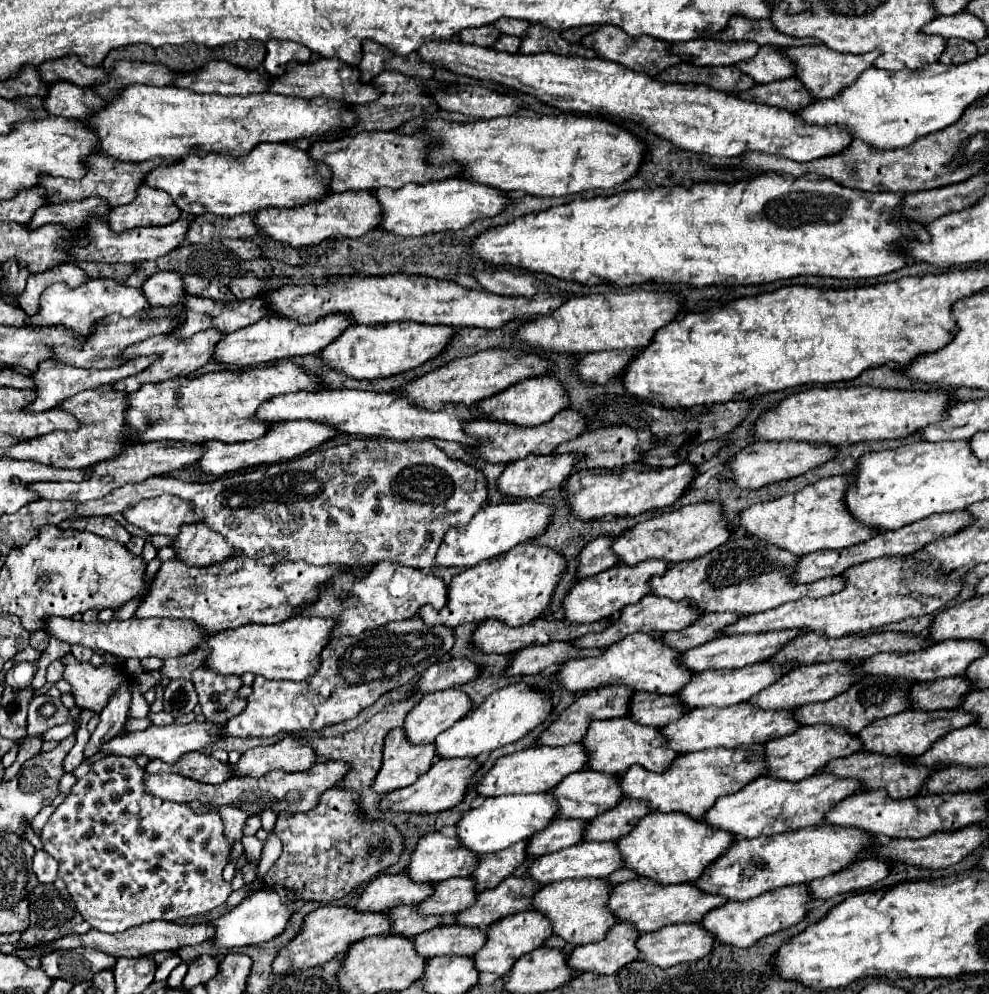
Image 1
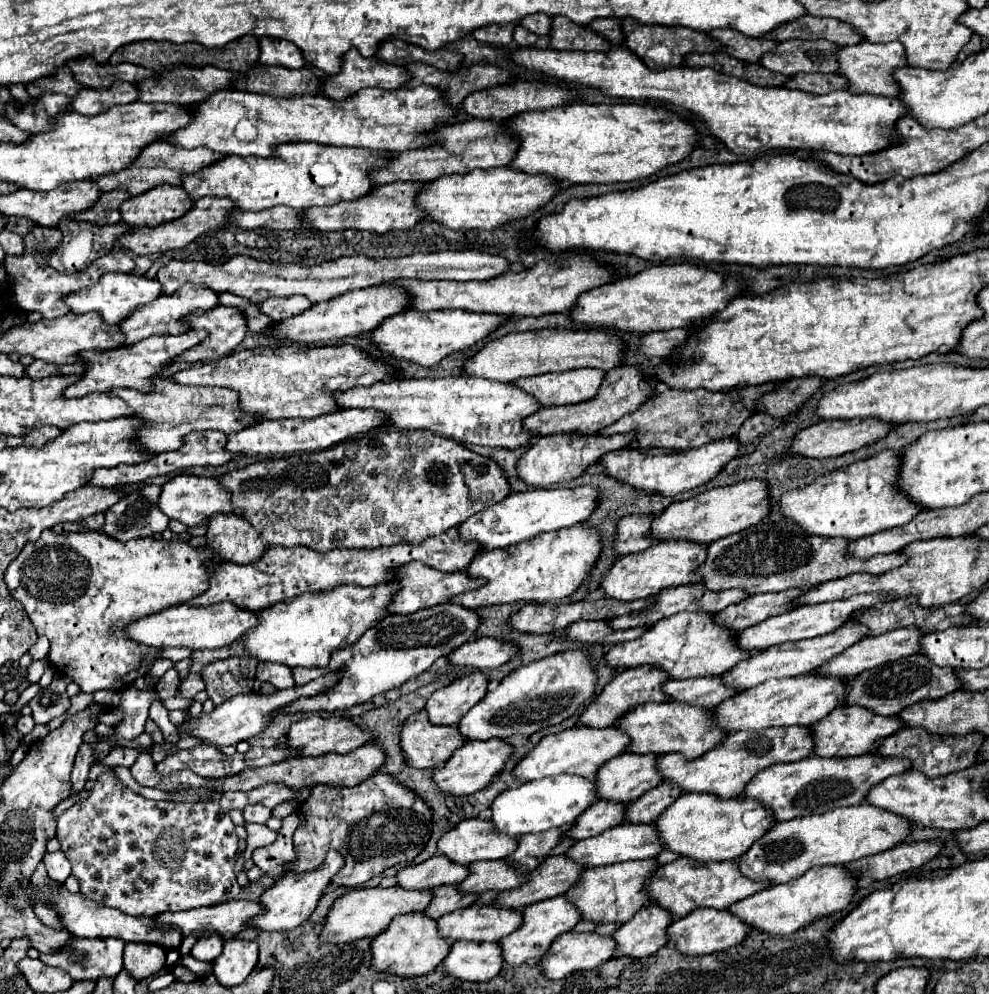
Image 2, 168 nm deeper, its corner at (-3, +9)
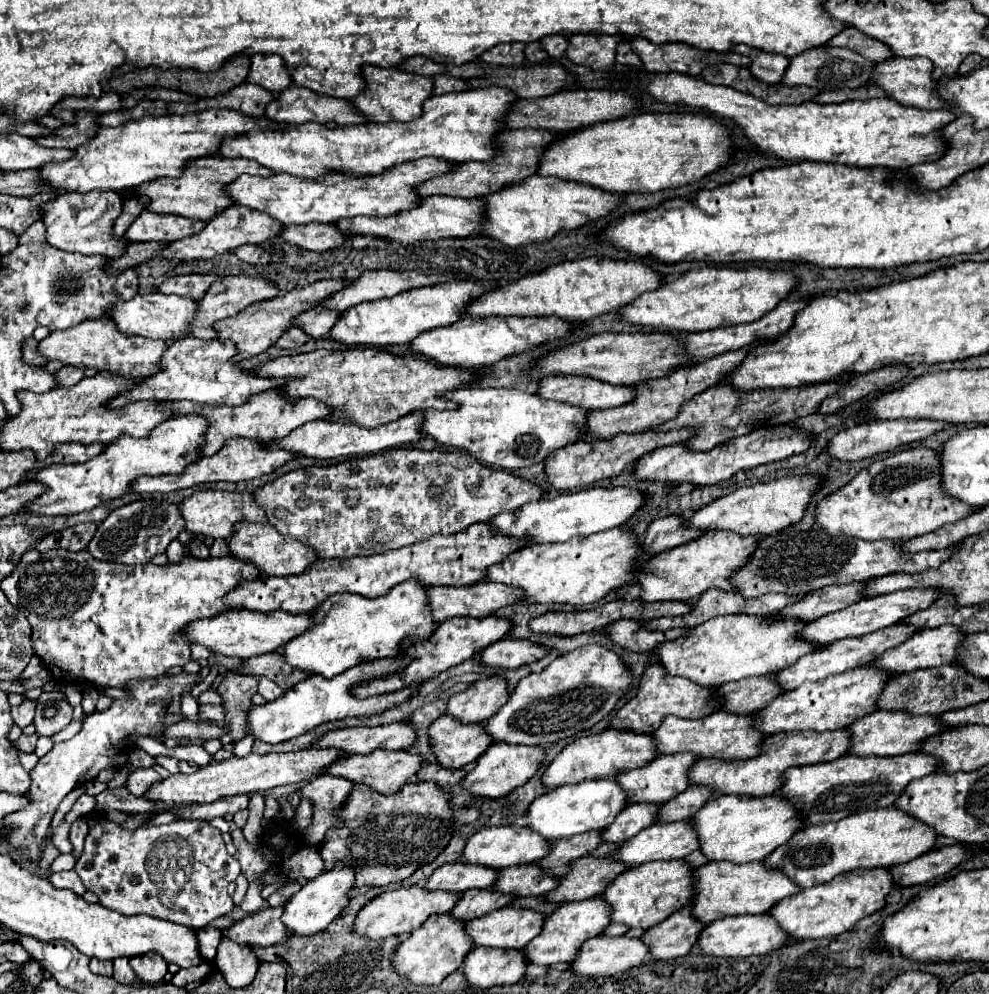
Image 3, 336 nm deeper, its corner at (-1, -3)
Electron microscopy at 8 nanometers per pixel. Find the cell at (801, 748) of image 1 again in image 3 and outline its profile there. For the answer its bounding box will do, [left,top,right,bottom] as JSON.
[847,713,943,757]

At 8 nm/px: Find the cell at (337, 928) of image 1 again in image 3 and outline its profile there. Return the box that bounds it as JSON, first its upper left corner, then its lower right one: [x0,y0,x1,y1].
[353,887,459,939]

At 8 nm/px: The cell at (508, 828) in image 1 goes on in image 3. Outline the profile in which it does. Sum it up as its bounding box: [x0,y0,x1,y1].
[525,779,627,841]

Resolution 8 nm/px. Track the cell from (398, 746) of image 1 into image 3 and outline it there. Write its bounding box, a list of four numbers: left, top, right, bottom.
[429,715,493,769]

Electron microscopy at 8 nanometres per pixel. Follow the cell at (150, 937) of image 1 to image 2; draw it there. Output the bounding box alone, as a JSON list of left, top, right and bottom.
[155,901,261,937]

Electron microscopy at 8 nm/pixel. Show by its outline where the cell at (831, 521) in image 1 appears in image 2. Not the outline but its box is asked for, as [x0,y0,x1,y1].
[781,449,923,541]

